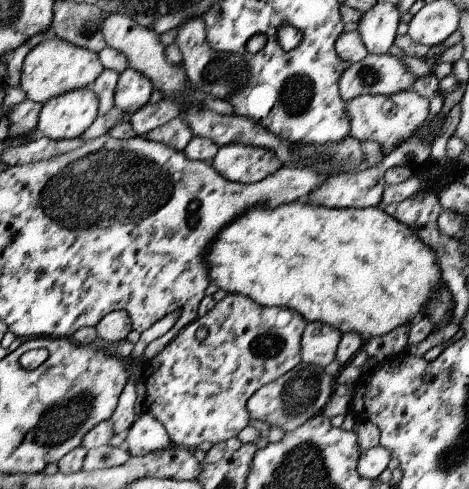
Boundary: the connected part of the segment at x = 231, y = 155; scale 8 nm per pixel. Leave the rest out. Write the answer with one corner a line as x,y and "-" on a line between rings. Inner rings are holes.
239,143
220,147
210,164
225,180
241,184
261,182
283,167
271,149

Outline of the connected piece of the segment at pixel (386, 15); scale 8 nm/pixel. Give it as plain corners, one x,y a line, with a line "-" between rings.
377,4
369,12
362,15
357,31
362,38
368,54
386,55
394,45
396,31
401,23
398,8

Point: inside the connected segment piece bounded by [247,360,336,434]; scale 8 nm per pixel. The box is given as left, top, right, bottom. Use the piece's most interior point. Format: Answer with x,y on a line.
301,393

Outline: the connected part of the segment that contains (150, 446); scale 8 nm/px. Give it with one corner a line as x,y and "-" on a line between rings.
145,410
128,430
125,443
127,452
134,457
145,456
172,444
164,426

